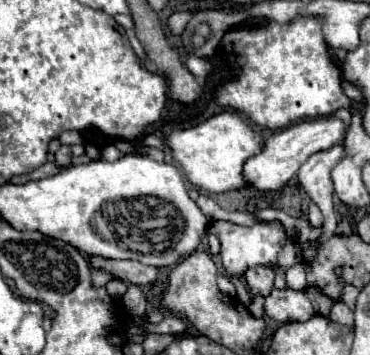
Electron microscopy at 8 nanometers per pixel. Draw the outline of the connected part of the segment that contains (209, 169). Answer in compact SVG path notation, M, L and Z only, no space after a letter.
M222 111L196 127L172 131L172 135L168 137L172 157L182 165L188 179L208 193L246 189L248 181L242 175L244 163L250 157L262 153L262 145L264 145L262 133L252 125L248 125L246 119L240 117L236 111Z

